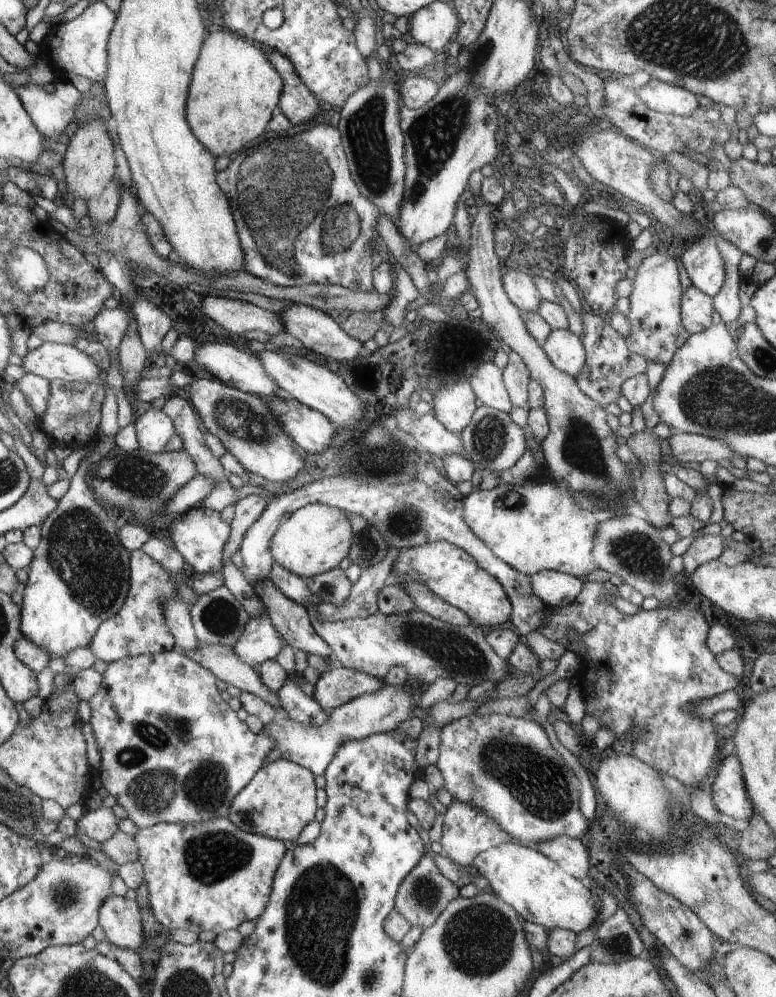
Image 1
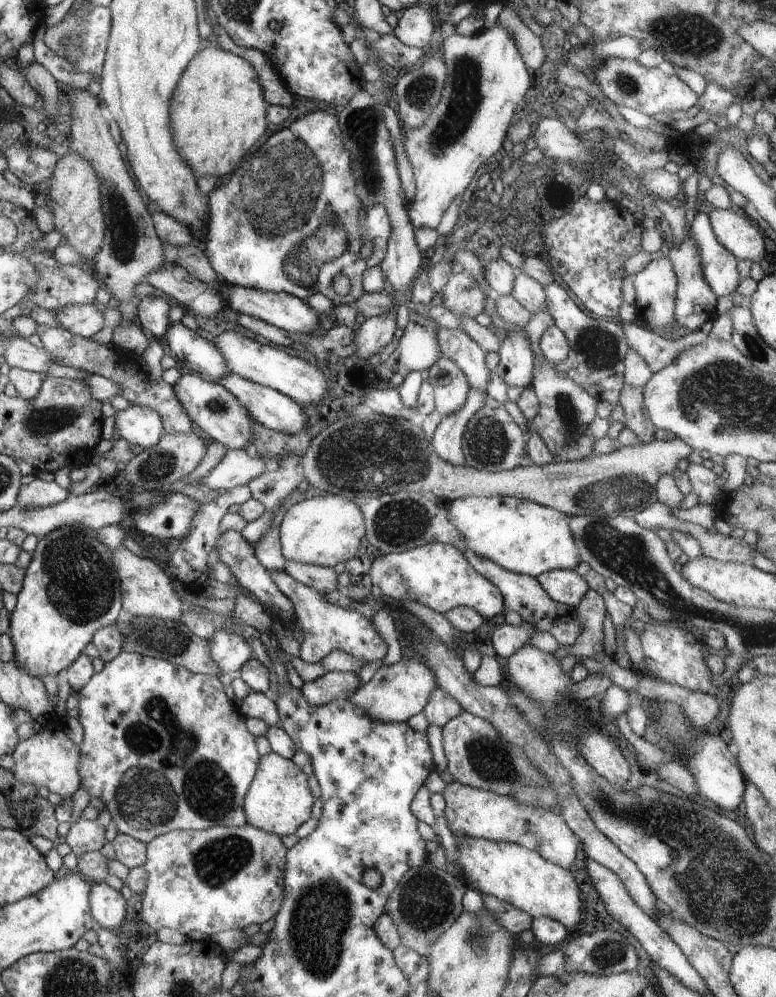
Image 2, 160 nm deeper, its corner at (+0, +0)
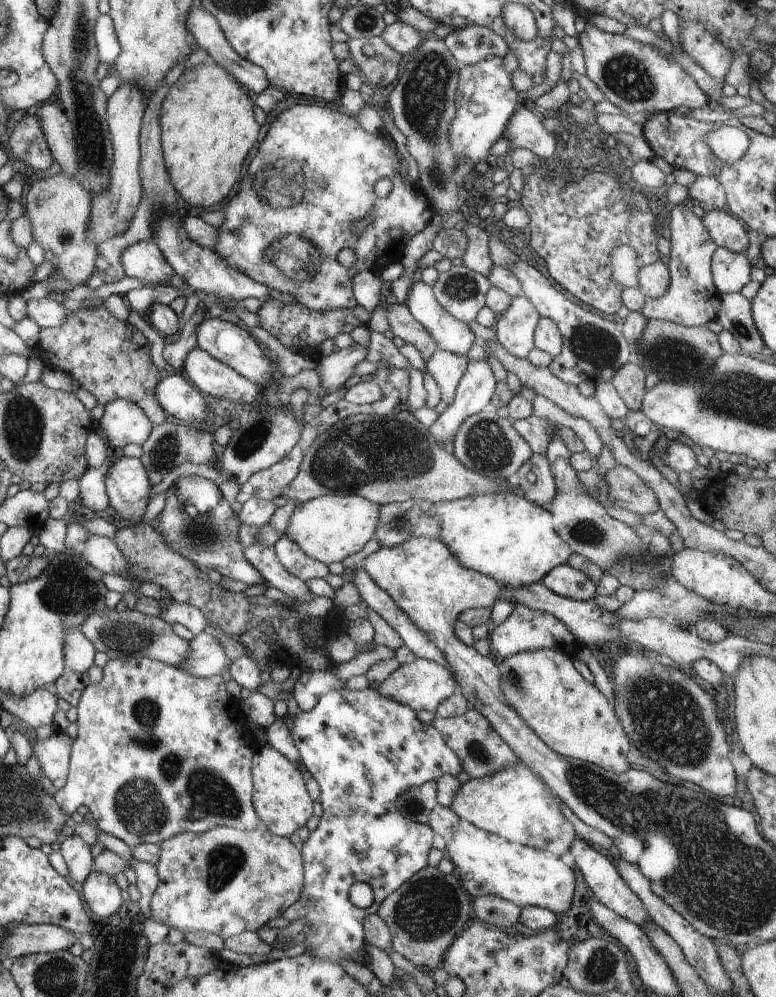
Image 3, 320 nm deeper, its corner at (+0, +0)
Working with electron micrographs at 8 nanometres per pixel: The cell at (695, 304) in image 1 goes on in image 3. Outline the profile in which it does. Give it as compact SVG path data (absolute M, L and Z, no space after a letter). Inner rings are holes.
M691 203L672 205L670 212L670 244L668 260L669 287L666 294L658 298L645 298L641 311L648 319L664 319L687 327L706 325L717 320L721 307L720 292L715 287L711 271L711 260L717 244L708 234L701 218L692 212Z

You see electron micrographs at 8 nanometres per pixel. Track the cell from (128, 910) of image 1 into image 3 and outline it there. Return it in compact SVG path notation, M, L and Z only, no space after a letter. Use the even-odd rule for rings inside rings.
M94 870L83 882L80 893L90 910L103 921L114 914L123 902L122 891L116 885L114 877Z

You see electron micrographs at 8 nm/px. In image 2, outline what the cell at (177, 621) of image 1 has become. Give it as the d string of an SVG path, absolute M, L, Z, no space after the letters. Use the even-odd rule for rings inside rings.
M125 546L112 549L112 564L120 574L120 588L124 590L123 614L158 618L177 622L182 616L182 602L172 586L172 578L154 560L141 558Z

